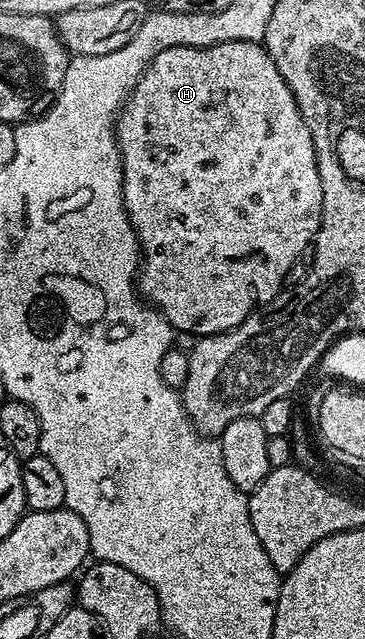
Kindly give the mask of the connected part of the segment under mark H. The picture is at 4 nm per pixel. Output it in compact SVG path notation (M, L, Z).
M235 40L207 48L167 48L143 72L135 88L125 99L115 123L117 146L121 149L121 195L125 198L125 211L139 243L139 294L152 304L174 331L192 336L223 334L248 318L262 304L276 298L285 286L285 277L295 260L310 249L321 227L323 188L315 160L311 132L287 88L287 80L279 76L275 60L259 42Z

